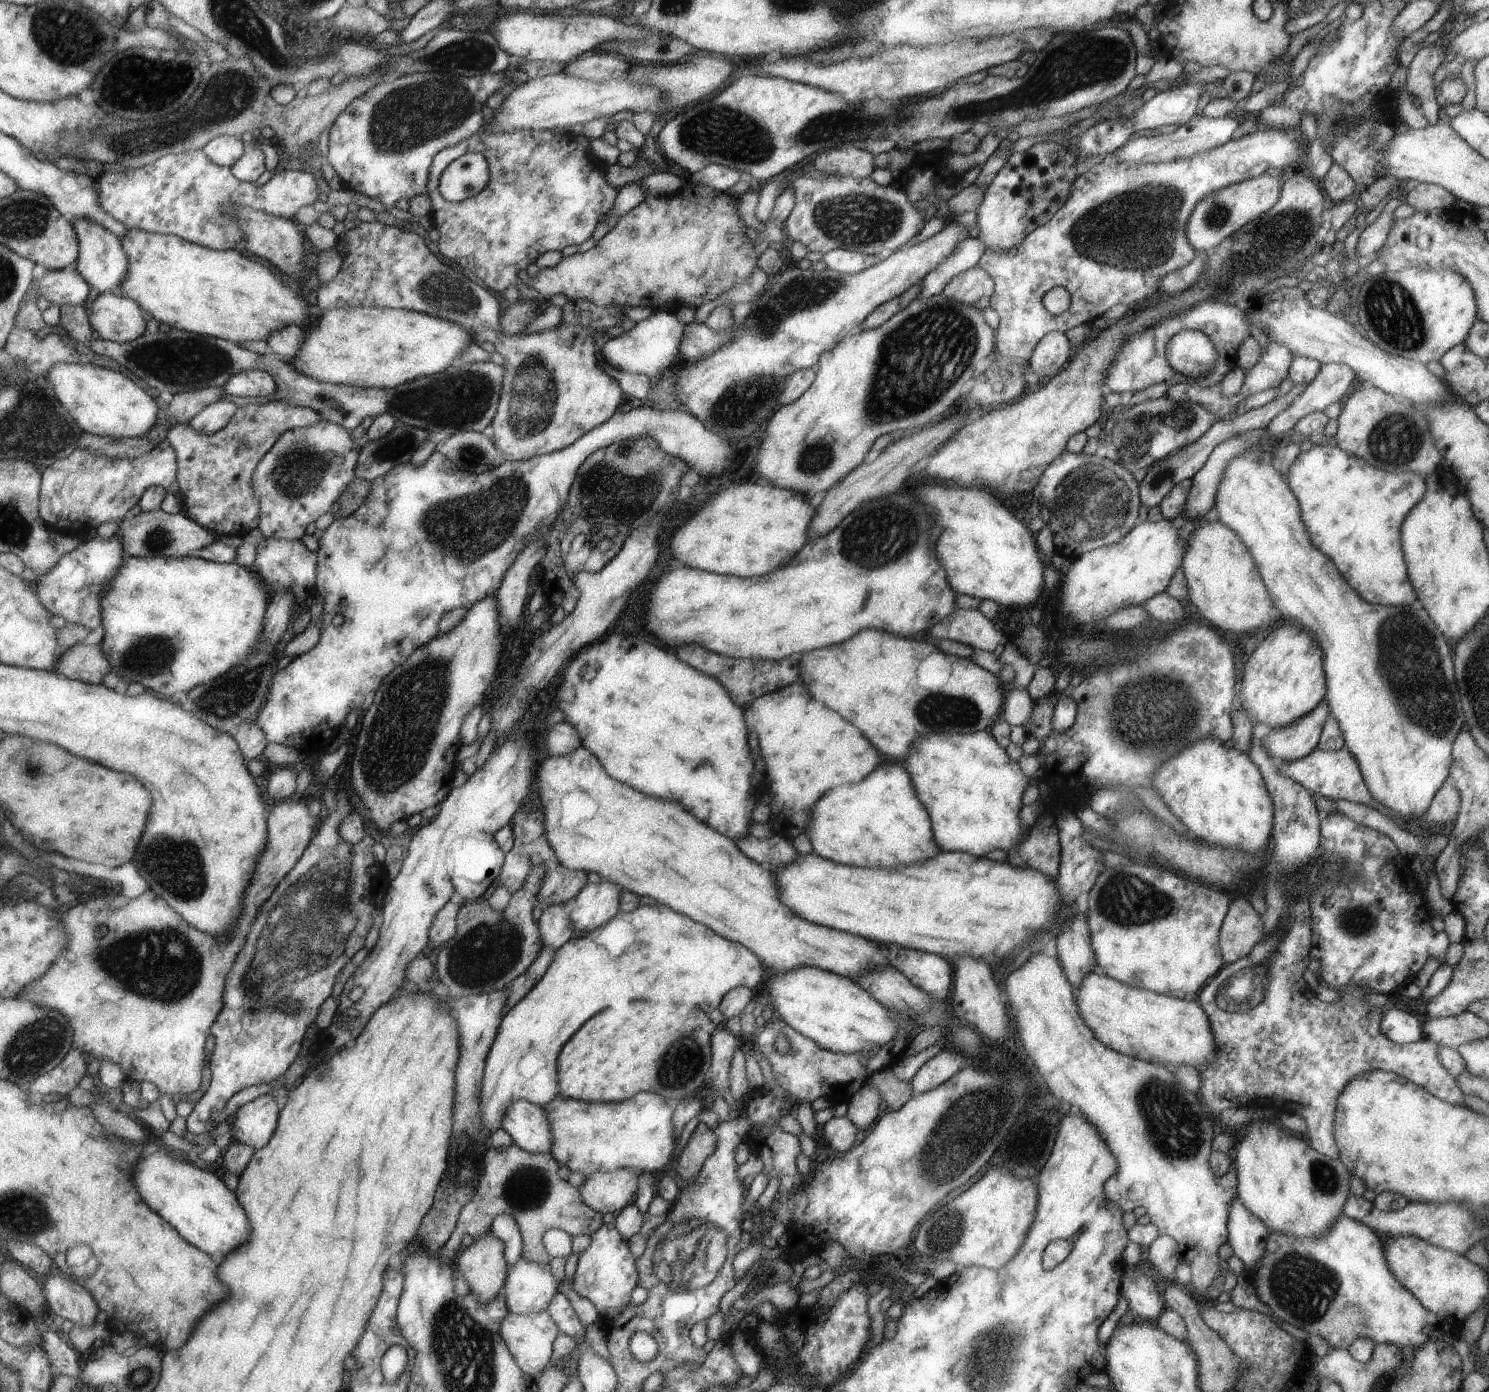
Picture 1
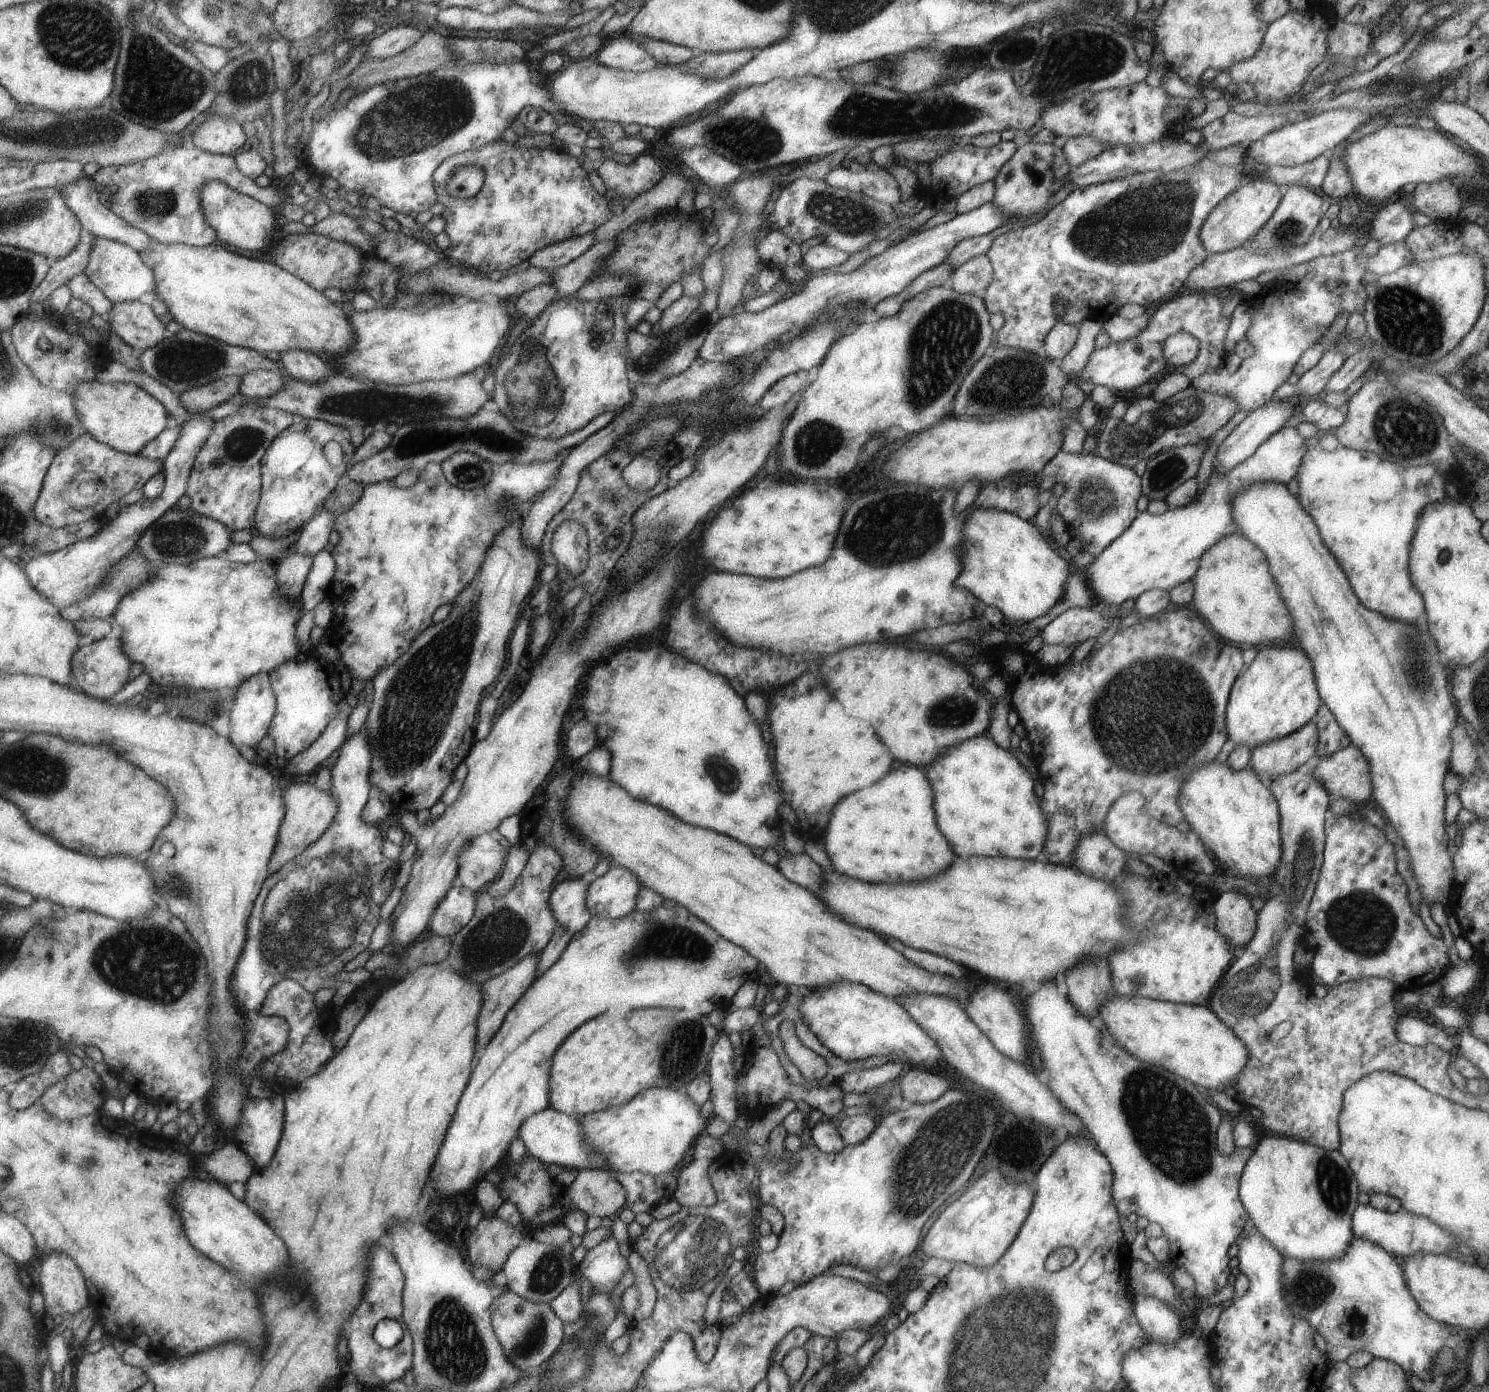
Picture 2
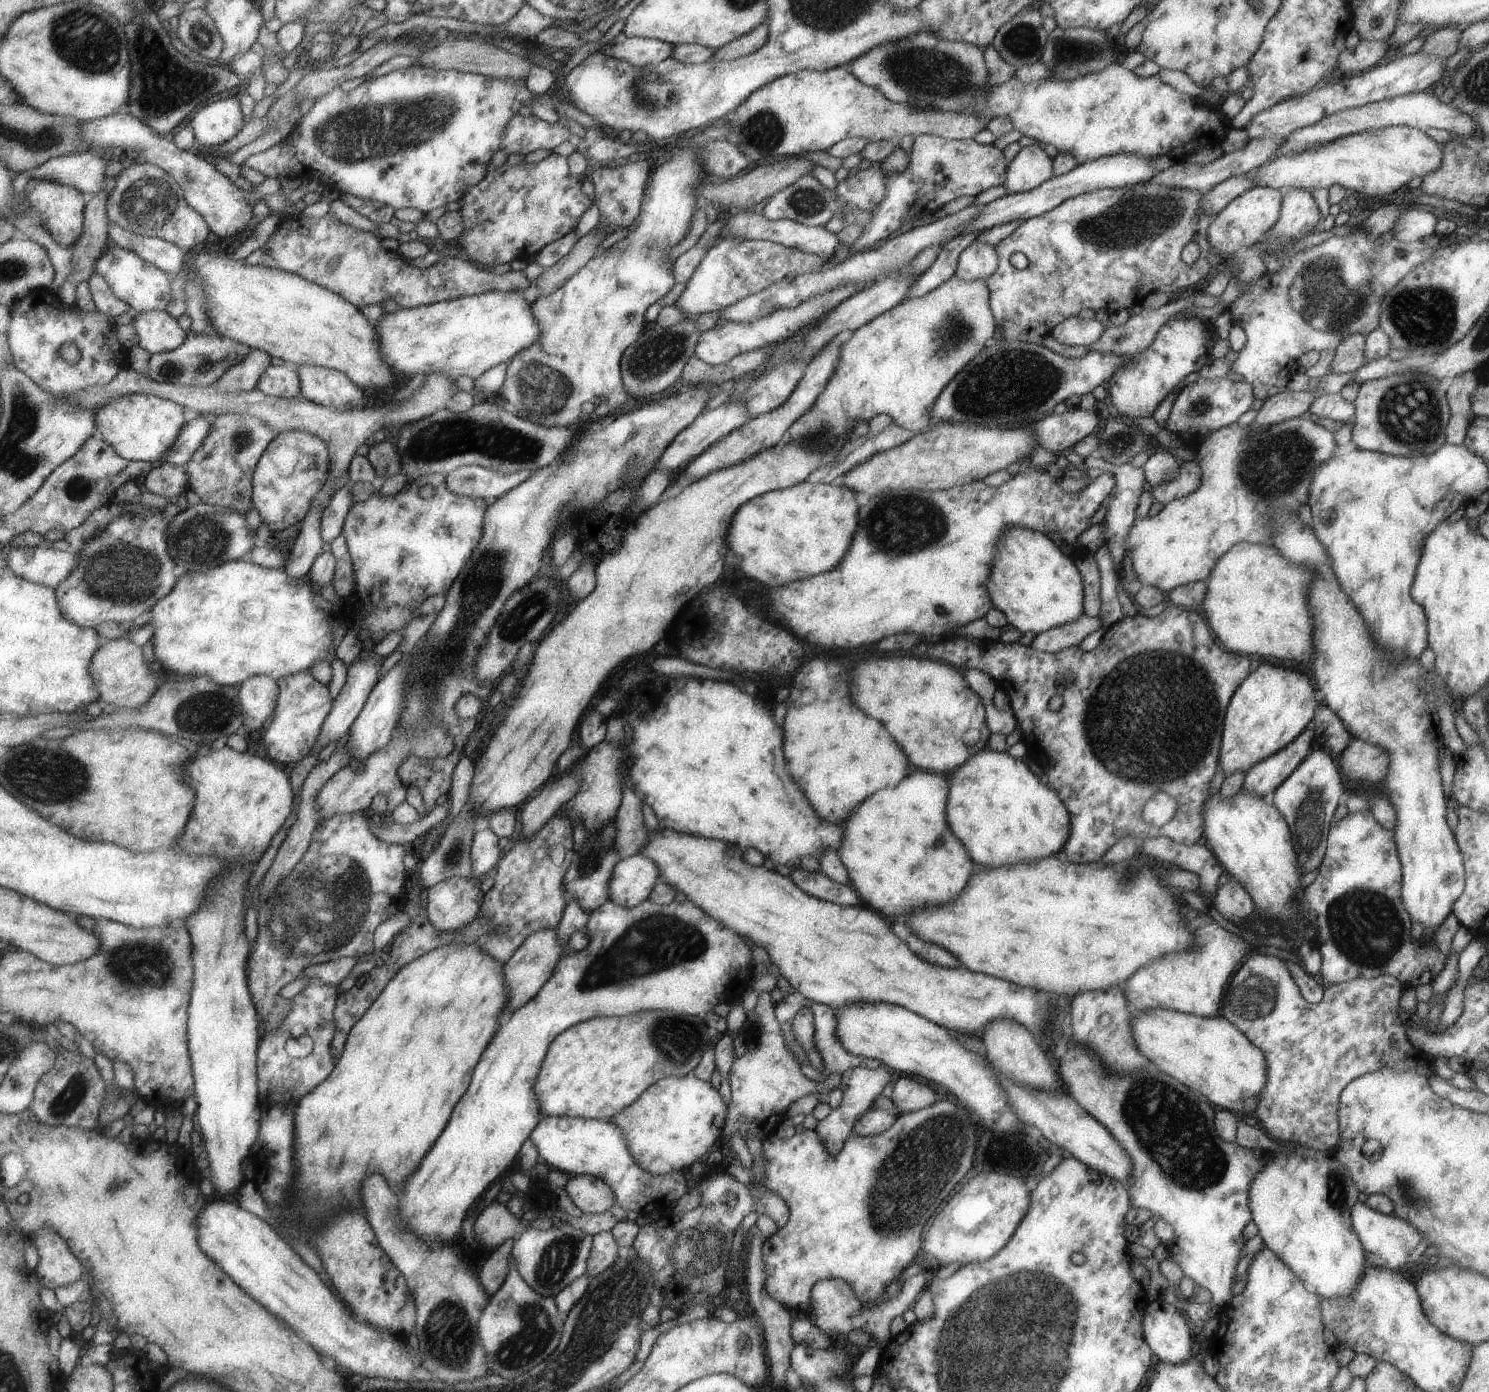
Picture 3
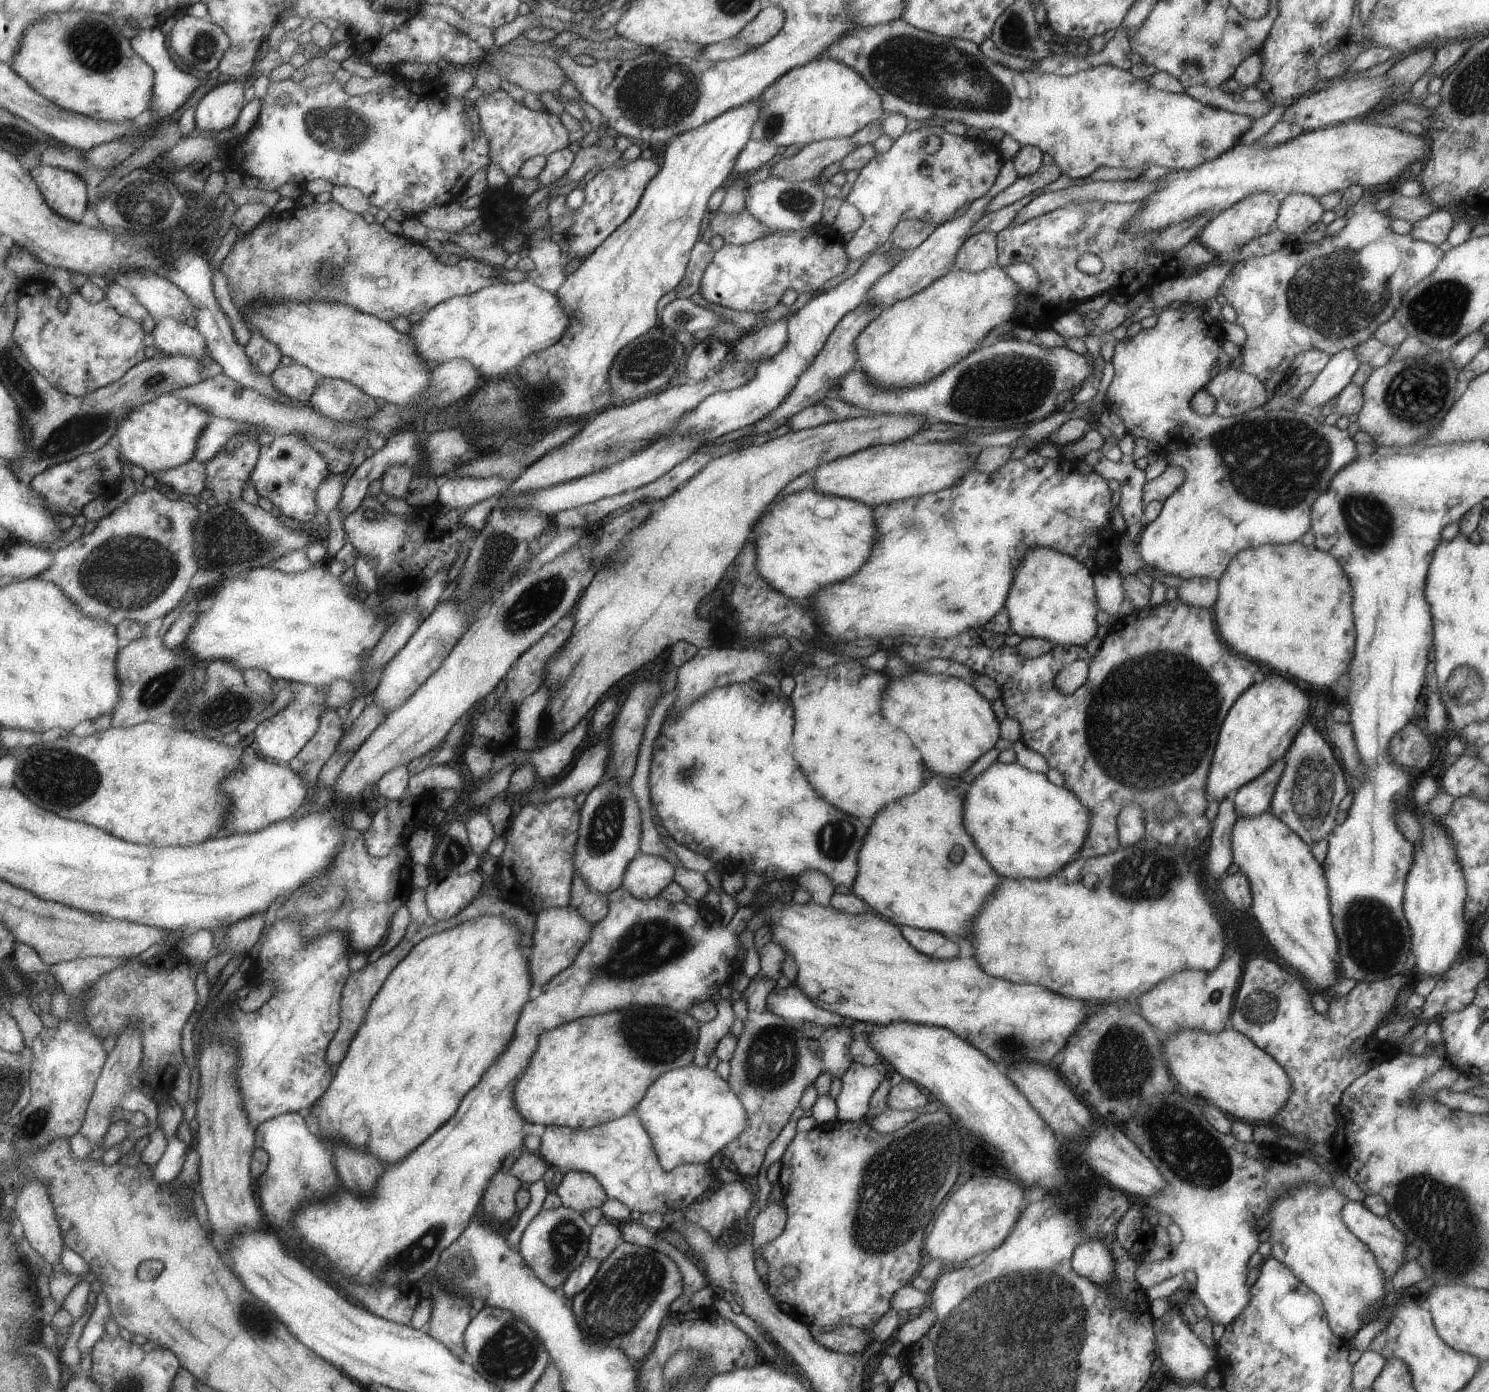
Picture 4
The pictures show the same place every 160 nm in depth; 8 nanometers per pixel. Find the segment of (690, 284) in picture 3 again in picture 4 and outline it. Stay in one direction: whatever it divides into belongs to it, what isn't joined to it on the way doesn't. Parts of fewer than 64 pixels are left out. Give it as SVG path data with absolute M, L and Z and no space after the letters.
M816 224L796 231L777 229L744 245L724 242L702 270L698 293L711 304L759 316L780 302L786 288L794 289L797 294L813 292L829 278L841 275L847 262L840 235L829 226Z

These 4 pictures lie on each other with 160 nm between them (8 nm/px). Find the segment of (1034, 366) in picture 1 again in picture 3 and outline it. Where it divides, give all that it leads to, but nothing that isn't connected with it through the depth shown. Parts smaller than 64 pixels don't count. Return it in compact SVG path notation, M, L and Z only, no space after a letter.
M1069 317L1056 324L1050 335L1062 345L1074 347L1077 345L1088 346L1095 342L1105 327L1099 321L1093 319L1081 319L1079 317Z

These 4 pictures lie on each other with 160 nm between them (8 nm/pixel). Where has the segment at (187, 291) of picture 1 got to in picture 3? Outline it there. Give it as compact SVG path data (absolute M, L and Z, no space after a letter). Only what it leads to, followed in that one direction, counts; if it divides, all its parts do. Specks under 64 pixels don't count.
M202 246L187 252L186 258L191 262L189 266L192 266L192 270L196 273L196 276L202 279L202 286L206 293L206 304L208 305L208 318L213 323L215 330L222 337L233 339L238 343L248 346L250 349L266 352L270 357L276 356L277 358L281 358L286 364L293 366L307 363L323 368L338 370L345 374L352 383L358 385L362 390L366 388L383 388L383 386L389 386L390 382L393 382L393 377L398 378L398 376L392 372L392 369L389 368L389 365L386 365L380 357L380 349L378 348L376 332L373 326L369 325L369 322L360 314L357 307L343 300L340 296L337 296L337 294L328 291L326 288L321 288L318 284L307 282L307 280L302 279L298 274L269 267L245 264L241 259L234 260L231 256L228 256L228 253L215 252L215 250L209 252Z

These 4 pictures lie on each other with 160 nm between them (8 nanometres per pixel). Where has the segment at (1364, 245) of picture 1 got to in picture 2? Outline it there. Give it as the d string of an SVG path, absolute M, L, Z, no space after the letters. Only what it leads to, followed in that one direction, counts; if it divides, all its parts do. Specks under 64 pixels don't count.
M1399 202L1385 203L1380 208L1368 229L1368 238L1377 240L1379 246L1401 241L1415 224L1411 213Z

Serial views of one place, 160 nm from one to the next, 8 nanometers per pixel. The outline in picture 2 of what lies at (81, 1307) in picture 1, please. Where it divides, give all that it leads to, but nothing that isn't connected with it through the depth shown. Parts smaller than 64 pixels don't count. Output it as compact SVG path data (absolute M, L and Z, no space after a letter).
M52 1254L36 1264L42 1280L42 1295L49 1314L75 1314L90 1306L91 1293L81 1267L65 1254Z

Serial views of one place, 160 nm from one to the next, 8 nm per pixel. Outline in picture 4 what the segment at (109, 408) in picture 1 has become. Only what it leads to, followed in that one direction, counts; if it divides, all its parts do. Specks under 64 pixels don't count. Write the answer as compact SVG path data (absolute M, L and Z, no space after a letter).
M165 393L133 410L116 430L123 458L141 466L148 475L180 467L189 462L199 447L200 436L213 418L199 405L194 405L173 393Z

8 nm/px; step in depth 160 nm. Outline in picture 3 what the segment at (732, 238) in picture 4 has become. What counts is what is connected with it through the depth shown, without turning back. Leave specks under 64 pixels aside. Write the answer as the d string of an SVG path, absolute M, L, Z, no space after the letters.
M761 210L751 212L739 211L735 216L729 217L726 224L731 238L739 237L741 240L755 239L766 240L782 244L786 247L793 247L806 253L817 255L823 259L830 259L834 256L839 241L836 234L828 232L824 226L806 227L801 223L789 219L770 219L761 214Z

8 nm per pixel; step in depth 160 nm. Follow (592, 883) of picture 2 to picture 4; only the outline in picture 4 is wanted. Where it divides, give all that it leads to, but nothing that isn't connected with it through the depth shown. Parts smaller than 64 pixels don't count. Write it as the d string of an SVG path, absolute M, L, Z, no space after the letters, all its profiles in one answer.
M637 853L625 868L621 887L633 898L652 899L671 881L673 866L661 856Z

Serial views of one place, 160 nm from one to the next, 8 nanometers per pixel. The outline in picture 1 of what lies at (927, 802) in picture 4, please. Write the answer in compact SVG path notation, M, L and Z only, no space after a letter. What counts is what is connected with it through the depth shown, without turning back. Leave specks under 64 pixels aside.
M895 762L877 766L867 780L825 792L810 814L805 834L812 852L833 862L883 868L919 862L939 852L931 836L929 815L915 798L908 772Z

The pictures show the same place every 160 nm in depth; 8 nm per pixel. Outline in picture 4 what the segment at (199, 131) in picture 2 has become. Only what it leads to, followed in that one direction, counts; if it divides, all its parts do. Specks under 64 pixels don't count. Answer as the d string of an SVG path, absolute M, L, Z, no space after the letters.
M232 79L201 99L196 108L196 123L200 130L221 132L237 124L240 110L245 106L243 90L247 81Z

